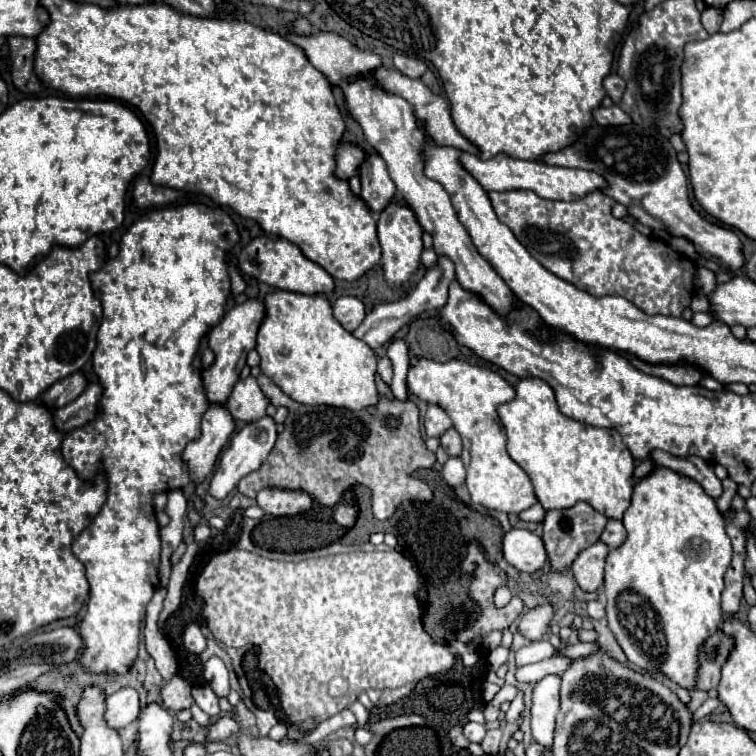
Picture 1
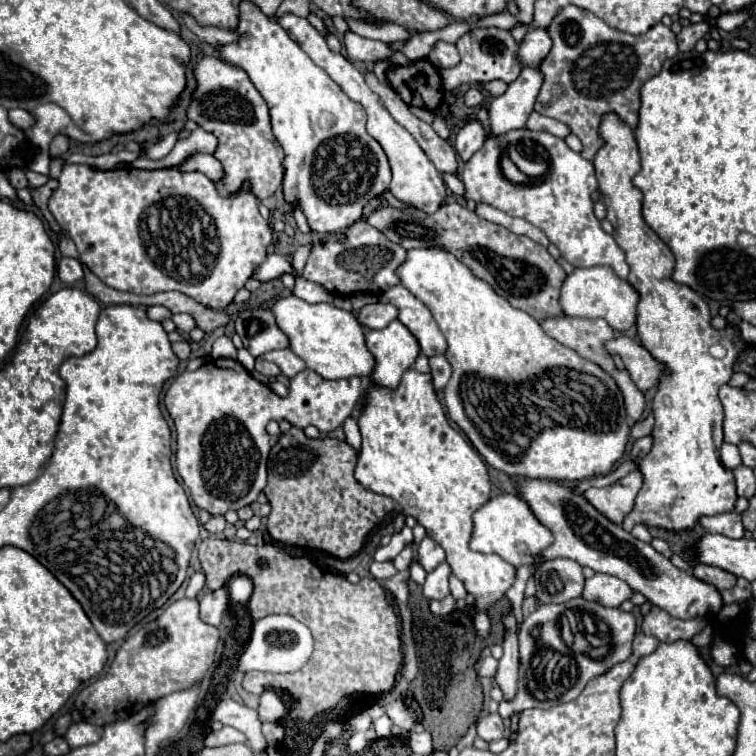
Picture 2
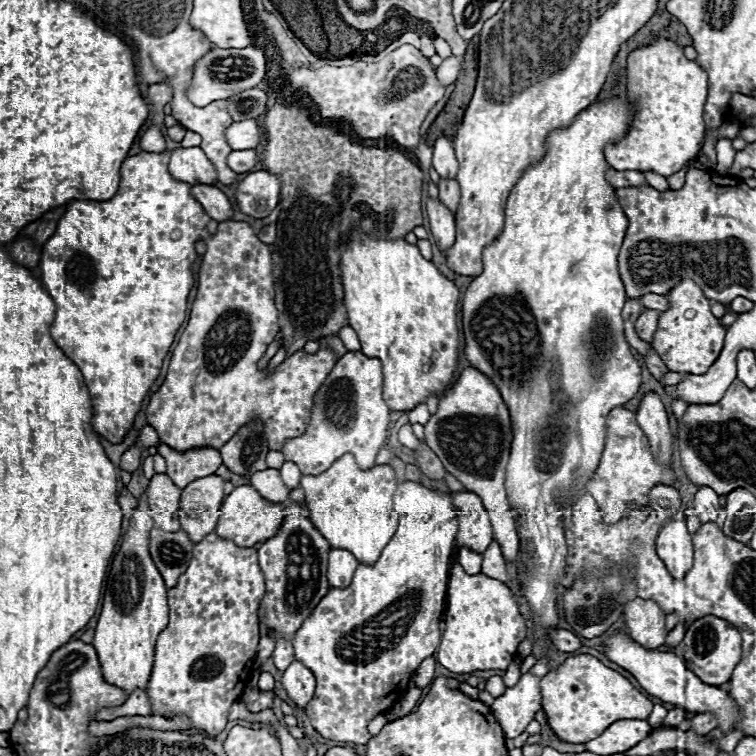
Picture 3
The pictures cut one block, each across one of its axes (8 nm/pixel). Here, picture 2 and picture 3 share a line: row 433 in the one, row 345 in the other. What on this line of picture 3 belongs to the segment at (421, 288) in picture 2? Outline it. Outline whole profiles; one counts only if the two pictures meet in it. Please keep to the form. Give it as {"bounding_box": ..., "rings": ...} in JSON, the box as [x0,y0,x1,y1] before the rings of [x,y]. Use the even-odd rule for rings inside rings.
{"bounding_box":[462,96,642,638],"rings":[[[614,96],[602,102],[596,102],[592,106],[588,106],[586,110],[582,110],[576,120],[564,128],[564,130],[556,130],[548,136],[548,150],[544,154],[544,158],[536,164],[530,166],[520,180],[514,184],[514,188],[510,190],[508,202],[506,202],[506,210],[504,210],[504,228],[500,232],[500,236],[488,244],[482,252],[482,262],[484,262],[484,270],[480,276],[476,276],[462,300],[462,332],[464,332],[464,356],[470,362],[470,366],[474,366],[478,372],[482,372],[502,394],[504,404],[510,410],[510,420],[512,420],[512,448],[510,448],[510,460],[508,460],[508,468],[506,468],[506,490],[508,490],[508,502],[512,506],[512,514],[516,518],[526,516],[526,520],[522,524],[518,524],[518,536],[520,536],[520,546],[526,548],[526,542],[532,540],[534,542],[534,562],[530,566],[522,564],[522,574],[524,578],[524,598],[528,600],[530,612],[532,612],[532,620],[534,626],[538,628],[538,632],[548,638],[548,628],[556,628],[558,622],[562,620],[560,610],[558,610],[558,598],[562,592],[562,586],[558,582],[558,578],[562,576],[564,568],[566,568],[566,540],[564,540],[564,526],[560,520],[560,508],[554,504],[554,492],[556,490],[564,490],[566,494],[566,504],[570,506],[570,488],[572,482],[576,480],[574,476],[578,474],[580,484],[592,474],[592,470],[596,468],[596,462],[600,460],[600,450],[604,448],[604,422],[610,414],[612,408],[622,406],[624,402],[628,402],[630,398],[634,398],[634,394],[638,392],[640,384],[642,384],[642,370],[640,364],[636,362],[636,358],[630,352],[630,346],[624,338],[624,320],[622,320],[622,308],[624,302],[628,300],[624,294],[624,286],[620,282],[620,274],[616,270],[616,250],[620,250],[620,242],[624,240],[626,228],[628,228],[628,220],[624,218],[624,212],[620,210],[620,206],[616,206],[616,194],[614,188],[608,186],[606,178],[604,178],[604,170],[608,168],[606,160],[604,160],[604,146],[610,142],[618,142],[626,130],[630,128],[632,122],[632,108],[626,100]]]}

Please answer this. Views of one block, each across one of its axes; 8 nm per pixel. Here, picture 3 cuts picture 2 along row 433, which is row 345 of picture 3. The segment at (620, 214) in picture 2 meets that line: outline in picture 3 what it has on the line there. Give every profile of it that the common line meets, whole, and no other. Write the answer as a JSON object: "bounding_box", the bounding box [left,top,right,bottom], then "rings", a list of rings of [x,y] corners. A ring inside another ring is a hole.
{"bounding_box":[652,282,726,374],"rings":[[[680,282],[666,298],[672,302],[672,306],[658,318],[658,330],[654,334],[652,348],[660,354],[660,358],[672,372],[704,374],[708,366],[716,362],[722,350],[726,328],[720,326],[712,316],[710,300],[704,298],[702,290],[694,282]]]}

